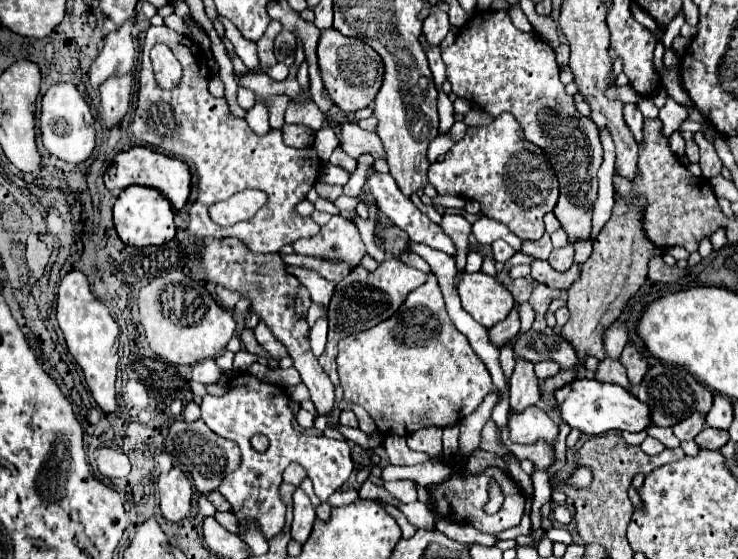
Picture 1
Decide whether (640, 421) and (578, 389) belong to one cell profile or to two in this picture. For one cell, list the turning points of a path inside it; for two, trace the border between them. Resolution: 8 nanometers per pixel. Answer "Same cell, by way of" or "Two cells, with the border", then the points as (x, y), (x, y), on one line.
Same cell, by way of (628, 418), (598, 418)

